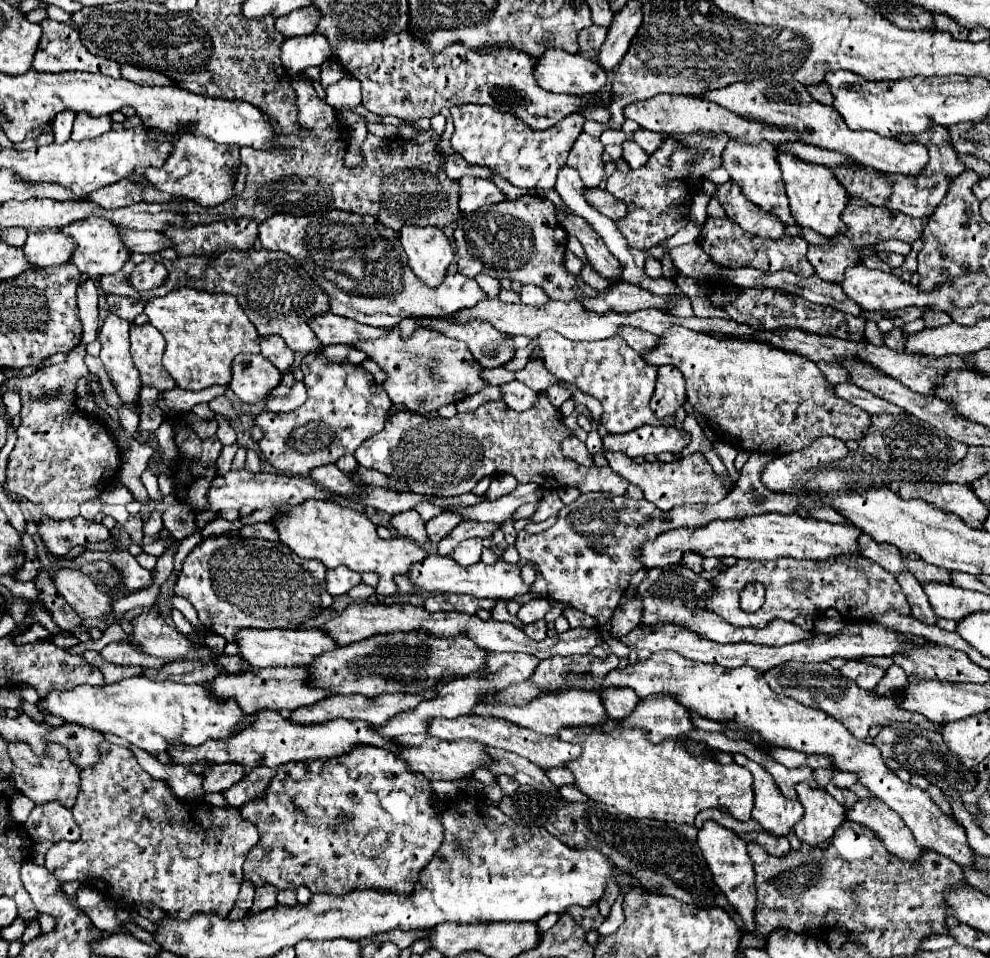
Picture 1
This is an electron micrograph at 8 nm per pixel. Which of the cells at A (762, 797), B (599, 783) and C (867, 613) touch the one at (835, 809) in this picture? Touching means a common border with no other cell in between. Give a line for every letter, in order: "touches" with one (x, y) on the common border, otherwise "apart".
A: touches (802, 815)
B: touches (804, 782)
C: apart

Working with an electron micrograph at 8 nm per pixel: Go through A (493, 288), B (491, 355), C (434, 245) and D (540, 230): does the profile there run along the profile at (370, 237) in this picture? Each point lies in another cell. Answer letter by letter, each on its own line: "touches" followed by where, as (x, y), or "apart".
A: touches (481, 287)
B: touches (430, 317)
C: touches (413, 271)
D: touches (465, 276)

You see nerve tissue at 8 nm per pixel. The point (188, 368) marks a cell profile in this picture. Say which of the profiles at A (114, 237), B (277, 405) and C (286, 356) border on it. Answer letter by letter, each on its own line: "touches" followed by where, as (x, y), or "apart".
A: apart
B: apart
C: touches (259, 345)

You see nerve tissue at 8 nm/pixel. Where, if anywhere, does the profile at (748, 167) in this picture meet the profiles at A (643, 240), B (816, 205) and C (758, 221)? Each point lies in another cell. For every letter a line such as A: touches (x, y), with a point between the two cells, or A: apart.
A: touches (721, 153)
B: touches (785, 188)
C: touches (755, 203)

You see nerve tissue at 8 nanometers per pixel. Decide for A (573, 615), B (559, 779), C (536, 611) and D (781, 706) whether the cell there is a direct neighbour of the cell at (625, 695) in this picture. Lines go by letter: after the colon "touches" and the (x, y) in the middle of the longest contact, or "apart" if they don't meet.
A: apart
B: apart
C: apart
D: touches (623, 687)

